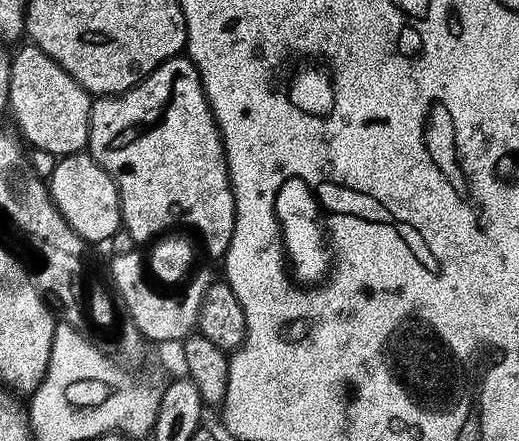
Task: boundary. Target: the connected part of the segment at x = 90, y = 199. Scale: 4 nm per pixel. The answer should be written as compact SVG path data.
M81 151L59 158L46 184L56 210L81 241L108 241L116 232L121 232L120 196L115 176L99 165L91 152Z

